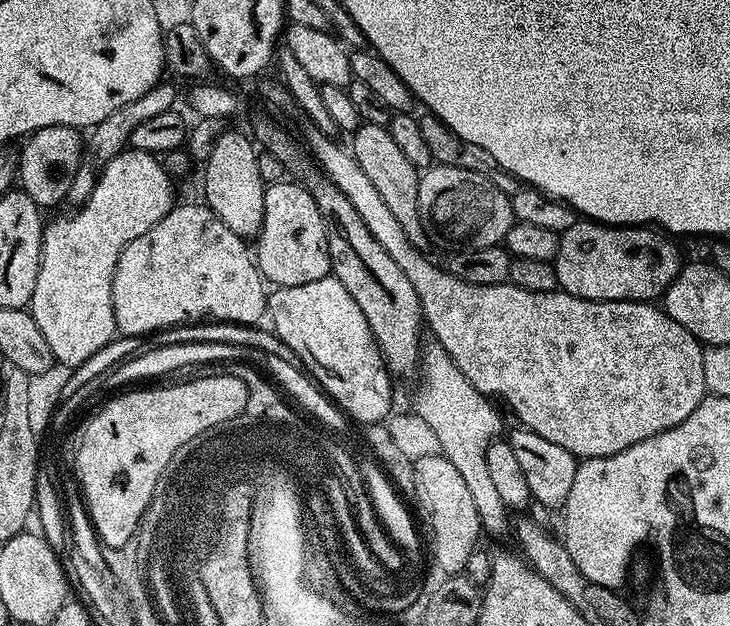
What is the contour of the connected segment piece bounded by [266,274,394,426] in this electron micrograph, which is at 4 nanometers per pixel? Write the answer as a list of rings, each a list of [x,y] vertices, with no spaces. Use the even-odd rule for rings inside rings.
[[[334,275],[318,278],[318,282],[306,282],[303,286],[276,288],[268,297],[266,312],[270,320],[272,316],[271,331],[294,350],[297,361],[308,367],[312,380],[348,416],[361,420],[364,426],[389,419],[393,411],[394,376],[384,361],[366,315]]]

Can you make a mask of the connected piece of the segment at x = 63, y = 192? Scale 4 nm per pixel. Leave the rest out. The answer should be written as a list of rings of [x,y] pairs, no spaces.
[[[46,126],[23,141],[24,150],[18,154],[18,184],[41,209],[48,210],[55,204],[65,203],[70,182],[74,182],[74,174],[78,174],[78,166],[82,163],[83,156],[80,155],[86,152],[85,141],[83,144],[80,136],[75,128]]]

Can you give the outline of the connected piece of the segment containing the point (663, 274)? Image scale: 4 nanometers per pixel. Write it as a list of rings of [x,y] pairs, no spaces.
[[[581,219],[560,233],[554,261],[558,285],[583,300],[655,301],[676,281],[682,267],[680,252],[671,242],[652,226],[613,226]]]

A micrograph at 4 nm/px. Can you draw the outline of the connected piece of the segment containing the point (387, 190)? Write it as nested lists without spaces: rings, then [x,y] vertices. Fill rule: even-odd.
[[[361,123],[360,129],[351,133],[350,140],[352,140],[350,151],[354,162],[358,162],[358,166],[362,166],[366,178],[370,178],[370,183],[378,190],[382,202],[386,202],[390,214],[394,214],[394,218],[398,218],[402,230],[406,230],[408,237],[421,252],[431,253],[434,245],[427,230],[424,229],[424,221],[420,219],[418,210],[420,172],[414,166],[414,162],[409,162],[406,154],[402,154],[402,149],[394,143],[394,138],[390,138],[385,125]]]

